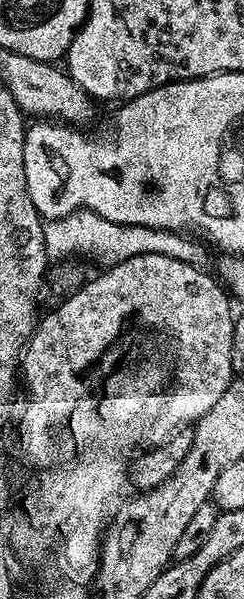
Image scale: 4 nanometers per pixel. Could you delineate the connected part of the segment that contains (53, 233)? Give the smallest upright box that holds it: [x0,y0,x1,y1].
[43,209,208,269]

